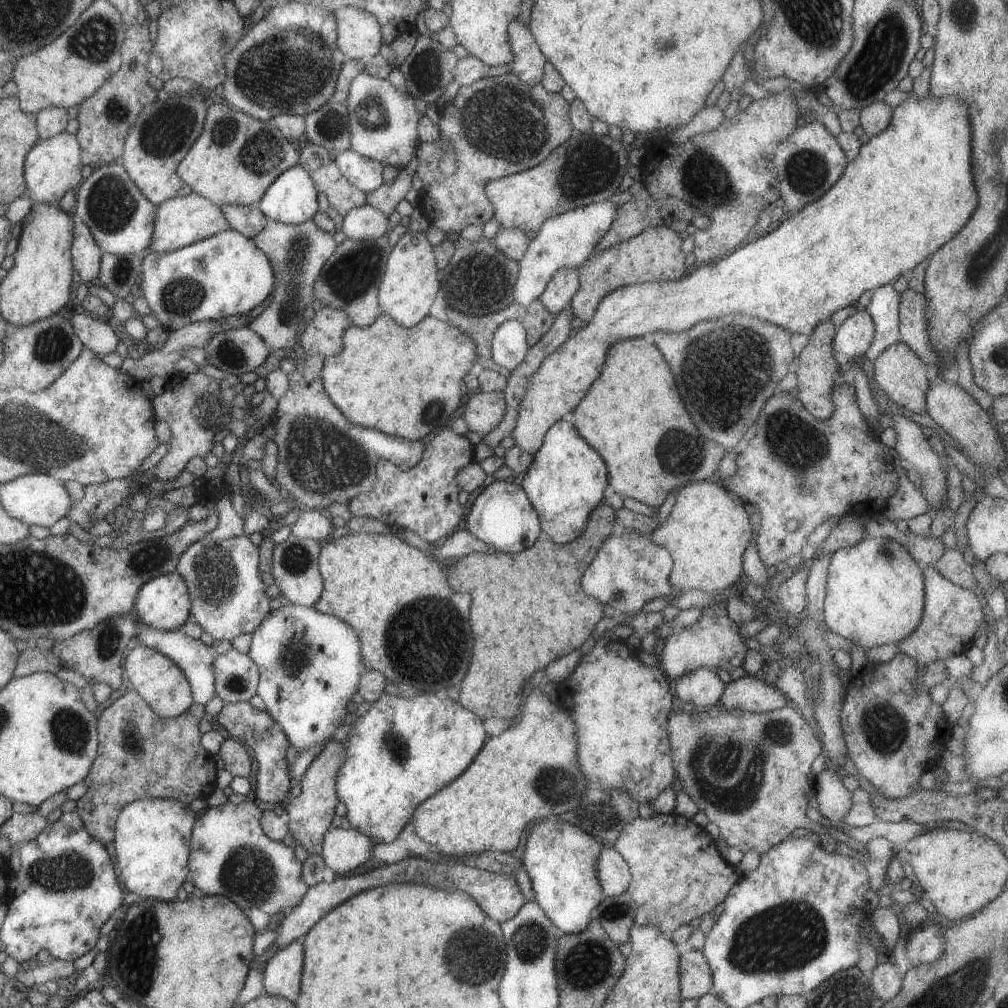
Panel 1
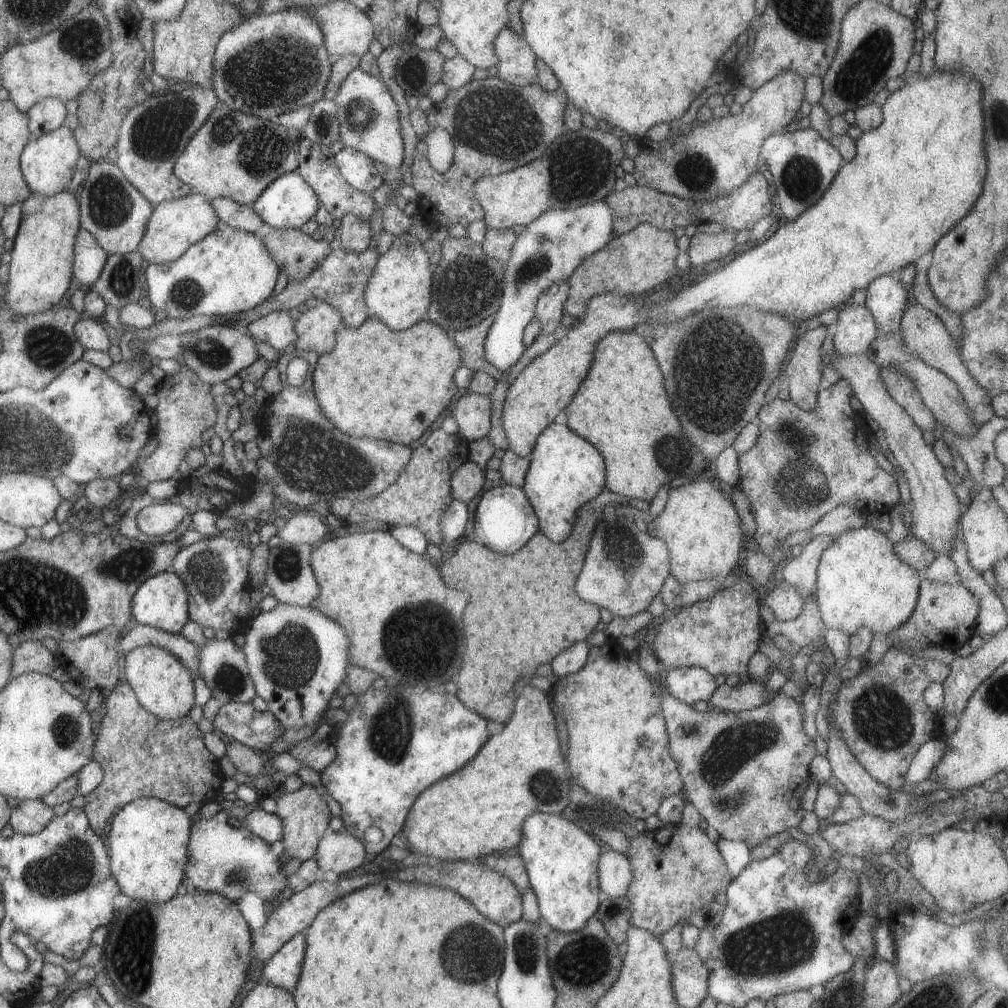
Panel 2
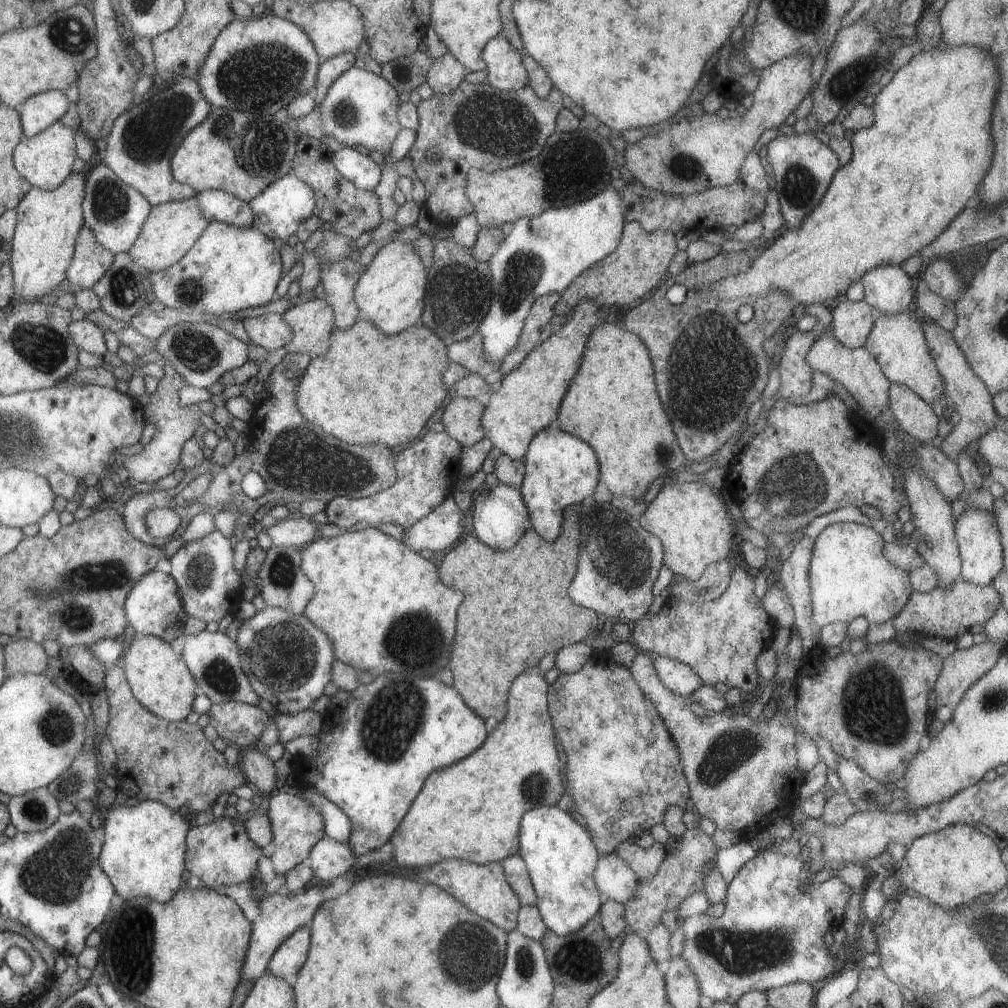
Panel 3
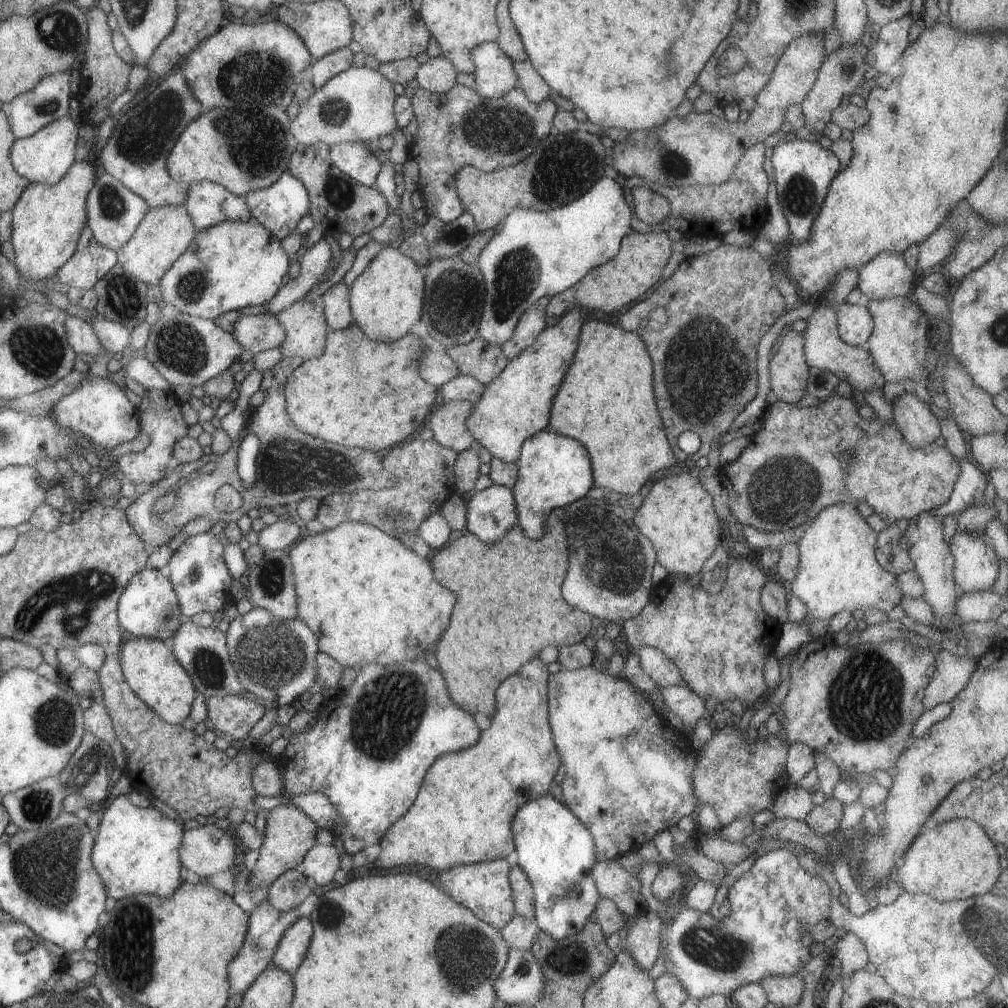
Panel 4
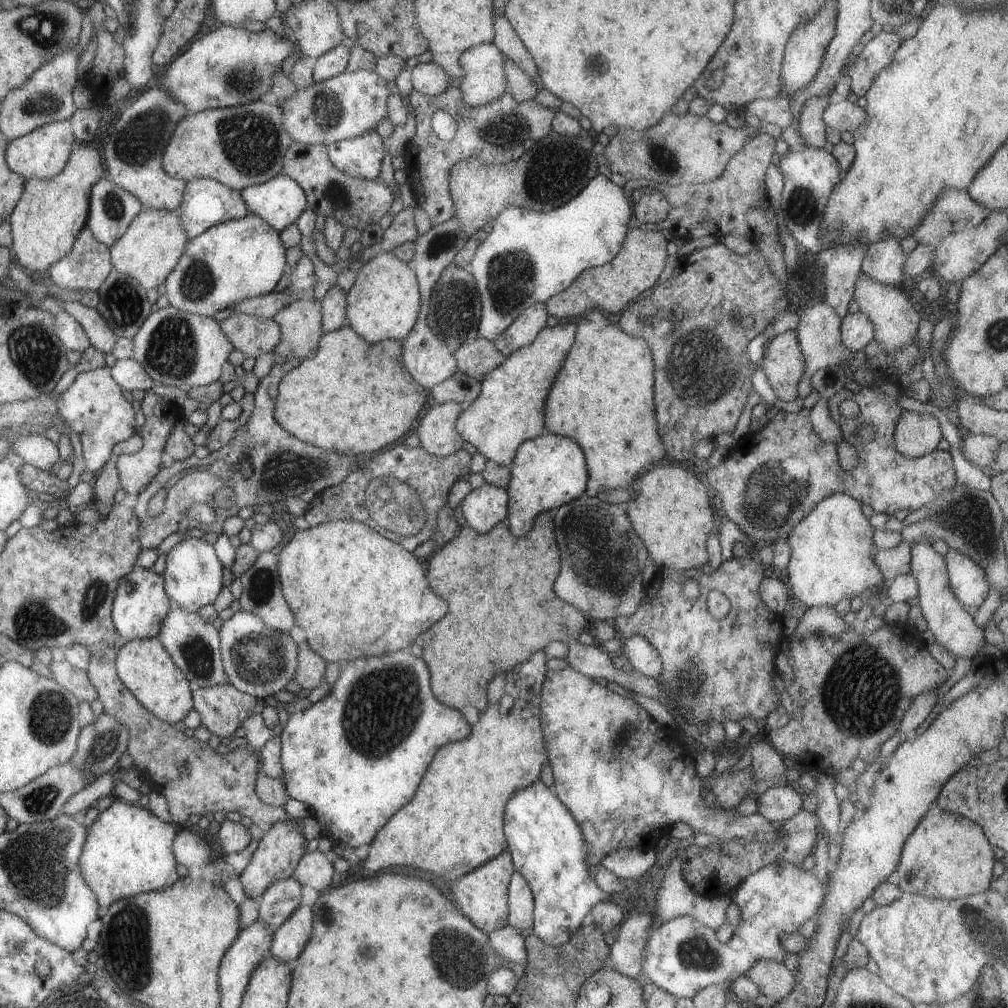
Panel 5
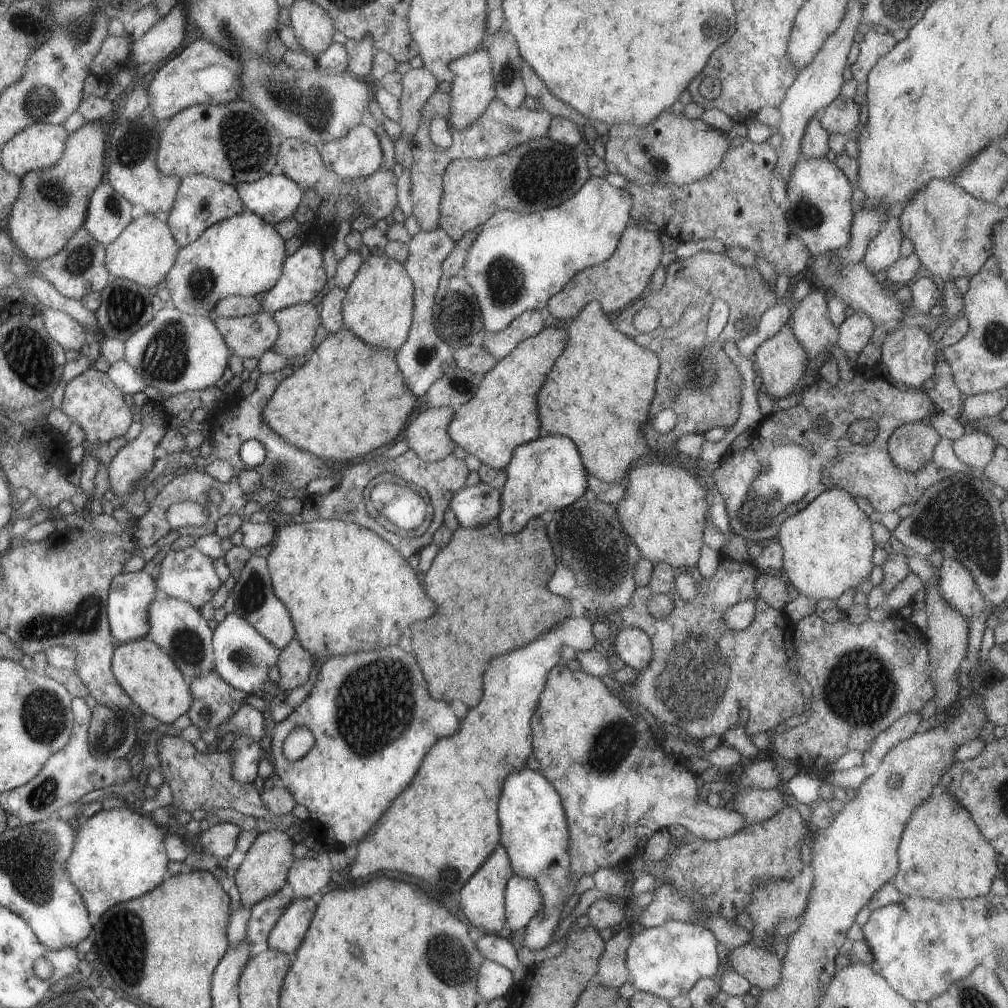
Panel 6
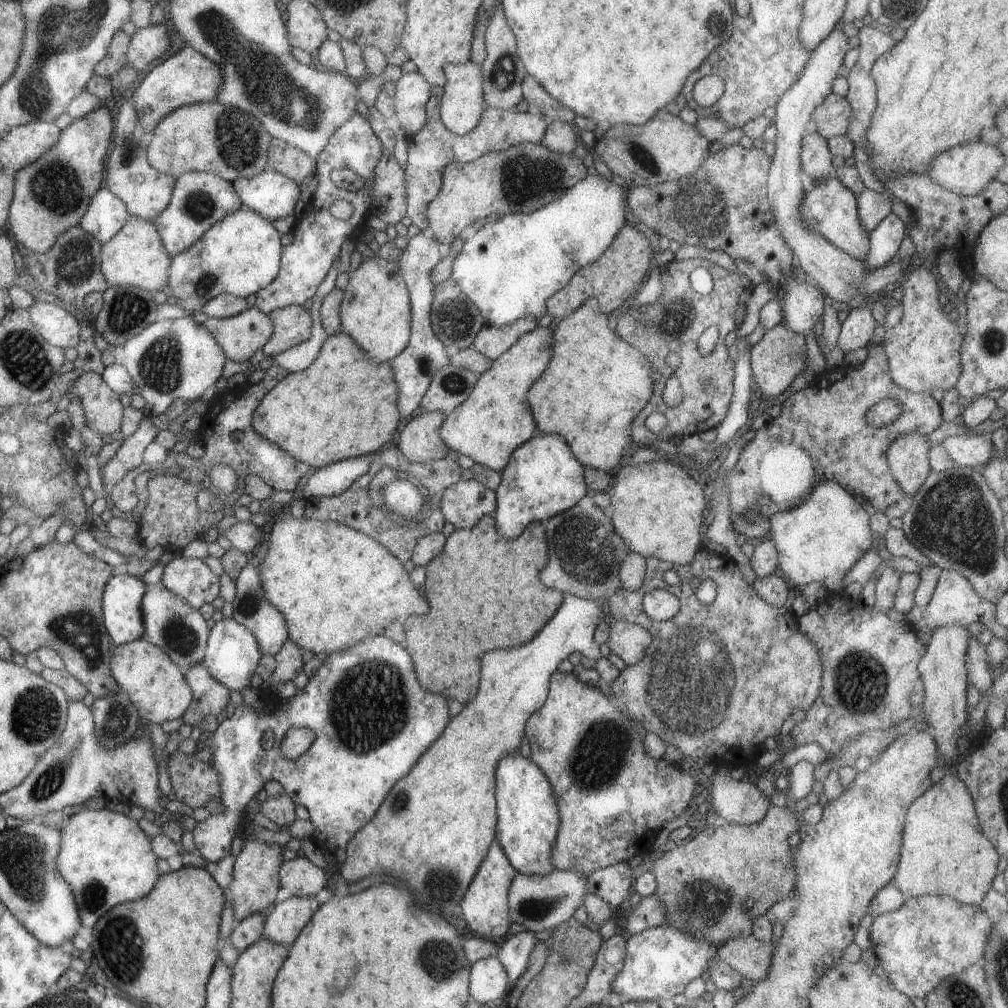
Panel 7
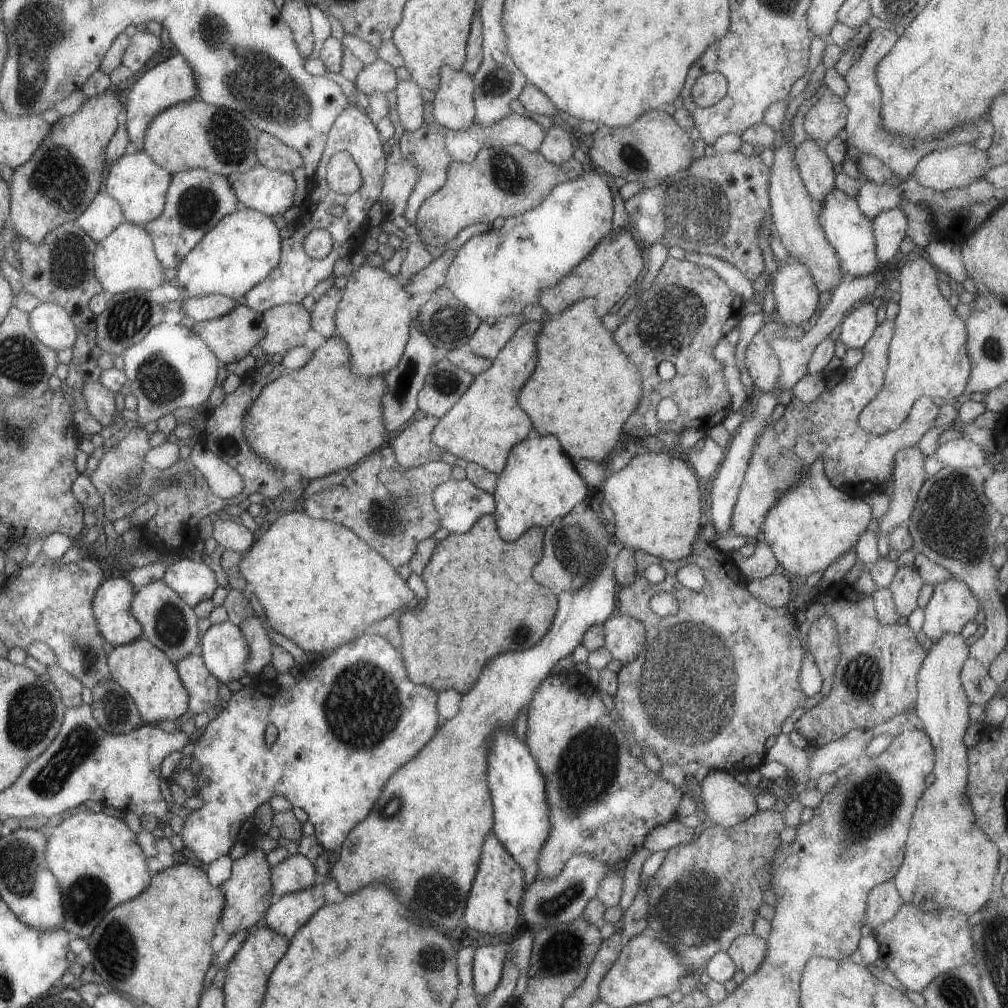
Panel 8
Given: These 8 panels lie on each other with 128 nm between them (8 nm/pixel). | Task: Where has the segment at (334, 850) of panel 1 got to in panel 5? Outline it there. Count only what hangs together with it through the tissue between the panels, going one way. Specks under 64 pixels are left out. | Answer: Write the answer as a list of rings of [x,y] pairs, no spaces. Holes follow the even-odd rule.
[[[323,845],[312,852],[303,853],[292,872],[292,877],[301,886],[310,886],[317,892],[324,892],[331,883],[334,871],[331,852],[331,847]]]

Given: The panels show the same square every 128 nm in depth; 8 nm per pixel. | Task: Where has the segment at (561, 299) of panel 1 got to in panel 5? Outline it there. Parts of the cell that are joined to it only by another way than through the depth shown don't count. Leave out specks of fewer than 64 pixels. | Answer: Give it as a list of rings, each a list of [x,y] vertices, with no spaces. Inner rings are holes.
[[[533,303],[518,314],[497,338],[493,338],[492,343],[503,356],[509,356],[514,350],[527,346],[535,340],[537,333],[546,326],[547,316],[544,303]]]

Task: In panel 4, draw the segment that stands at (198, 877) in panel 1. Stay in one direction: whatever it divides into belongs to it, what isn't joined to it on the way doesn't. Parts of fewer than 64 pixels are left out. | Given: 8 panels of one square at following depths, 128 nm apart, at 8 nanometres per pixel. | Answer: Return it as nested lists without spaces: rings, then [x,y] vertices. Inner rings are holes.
[[[202,825],[183,831],[179,846],[181,866],[197,874],[201,880],[208,876],[232,870],[237,865],[243,850],[237,844],[230,829],[219,829],[215,825]]]

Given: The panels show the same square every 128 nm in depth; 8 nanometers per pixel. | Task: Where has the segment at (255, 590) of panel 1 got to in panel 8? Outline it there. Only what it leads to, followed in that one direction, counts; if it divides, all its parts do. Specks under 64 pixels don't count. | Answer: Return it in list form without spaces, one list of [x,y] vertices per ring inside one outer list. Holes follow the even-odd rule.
[[[182,556],[163,573],[164,583],[191,608],[209,600],[217,588],[213,571],[203,562],[194,562]]]

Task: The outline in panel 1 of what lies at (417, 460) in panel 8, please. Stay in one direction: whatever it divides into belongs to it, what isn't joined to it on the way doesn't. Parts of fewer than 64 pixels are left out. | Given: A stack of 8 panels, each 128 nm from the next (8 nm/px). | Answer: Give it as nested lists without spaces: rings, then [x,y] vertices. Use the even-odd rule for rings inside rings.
[[[477,392],[465,402],[461,418],[469,432],[484,437],[503,420],[505,400],[503,392]]]

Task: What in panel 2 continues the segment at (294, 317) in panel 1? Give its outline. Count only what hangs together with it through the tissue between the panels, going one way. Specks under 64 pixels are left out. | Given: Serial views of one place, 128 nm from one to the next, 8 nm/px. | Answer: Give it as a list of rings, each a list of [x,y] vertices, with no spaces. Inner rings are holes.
[[[266,228],[258,234],[261,244],[277,263],[287,282],[301,282],[309,278],[321,260],[331,252],[329,243],[318,235],[308,235],[299,228],[277,230]],[[277,310],[250,322],[246,331],[257,342],[265,342],[282,353],[296,341],[294,310]]]

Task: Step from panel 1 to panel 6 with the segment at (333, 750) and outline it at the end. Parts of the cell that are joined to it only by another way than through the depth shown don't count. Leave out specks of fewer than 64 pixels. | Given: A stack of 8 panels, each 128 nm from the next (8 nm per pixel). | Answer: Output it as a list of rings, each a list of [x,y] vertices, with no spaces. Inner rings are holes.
[[[270,830],[257,835],[234,874],[243,907],[250,909],[256,902],[281,889],[286,882],[287,870],[295,860],[292,854],[293,845],[290,836],[283,831]]]

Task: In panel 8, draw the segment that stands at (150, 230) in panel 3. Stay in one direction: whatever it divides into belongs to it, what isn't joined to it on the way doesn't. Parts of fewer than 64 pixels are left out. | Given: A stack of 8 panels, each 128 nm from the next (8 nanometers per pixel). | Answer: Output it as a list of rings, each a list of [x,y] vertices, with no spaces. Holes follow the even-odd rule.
[[[124,220],[109,236],[95,243],[93,253],[93,270],[102,291],[107,295],[126,290],[151,291],[165,282],[163,266],[159,264],[149,234],[143,226],[131,224]]]

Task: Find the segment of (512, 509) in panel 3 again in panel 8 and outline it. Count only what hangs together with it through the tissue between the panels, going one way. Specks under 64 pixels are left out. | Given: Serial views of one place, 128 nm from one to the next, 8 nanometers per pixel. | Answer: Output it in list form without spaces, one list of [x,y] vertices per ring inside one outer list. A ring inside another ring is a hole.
[[[449,478],[439,484],[431,496],[440,527],[449,533],[463,534],[478,518],[492,515],[495,510],[494,496],[467,479]]]

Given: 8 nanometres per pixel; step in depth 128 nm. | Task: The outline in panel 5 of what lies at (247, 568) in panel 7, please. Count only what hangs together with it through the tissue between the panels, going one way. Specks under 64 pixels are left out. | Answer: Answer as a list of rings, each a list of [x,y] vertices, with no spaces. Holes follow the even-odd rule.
[[[270,551],[258,553],[255,562],[238,577],[242,588],[238,599],[240,610],[259,616],[271,630],[289,633],[289,630],[296,625],[295,617],[281,592],[281,584],[279,584],[279,576],[277,576],[277,554]]]

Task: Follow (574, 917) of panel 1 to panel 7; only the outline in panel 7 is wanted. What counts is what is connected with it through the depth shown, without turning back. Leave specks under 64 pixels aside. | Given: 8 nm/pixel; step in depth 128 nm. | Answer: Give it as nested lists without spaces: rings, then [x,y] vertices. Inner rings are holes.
[[[520,754],[503,756],[495,768],[496,831],[509,864],[517,873],[545,876],[553,870],[551,850],[559,830],[557,798],[545,774]],[[523,930],[516,935],[511,934],[507,941],[499,947],[496,957],[505,968],[505,974],[509,980],[509,986],[507,986],[509,990],[514,986],[517,978],[523,974],[529,955],[536,943],[535,933]]]

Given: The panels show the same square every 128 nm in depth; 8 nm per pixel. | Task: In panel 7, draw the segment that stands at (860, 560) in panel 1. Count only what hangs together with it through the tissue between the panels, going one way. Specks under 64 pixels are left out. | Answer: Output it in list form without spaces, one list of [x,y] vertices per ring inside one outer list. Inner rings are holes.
[[[818,482],[799,506],[777,512],[769,519],[769,534],[777,550],[778,567],[797,588],[810,582],[821,582],[829,594],[839,592],[843,588],[845,572],[871,548],[870,510],[863,509],[853,498],[854,495],[836,482]]]

